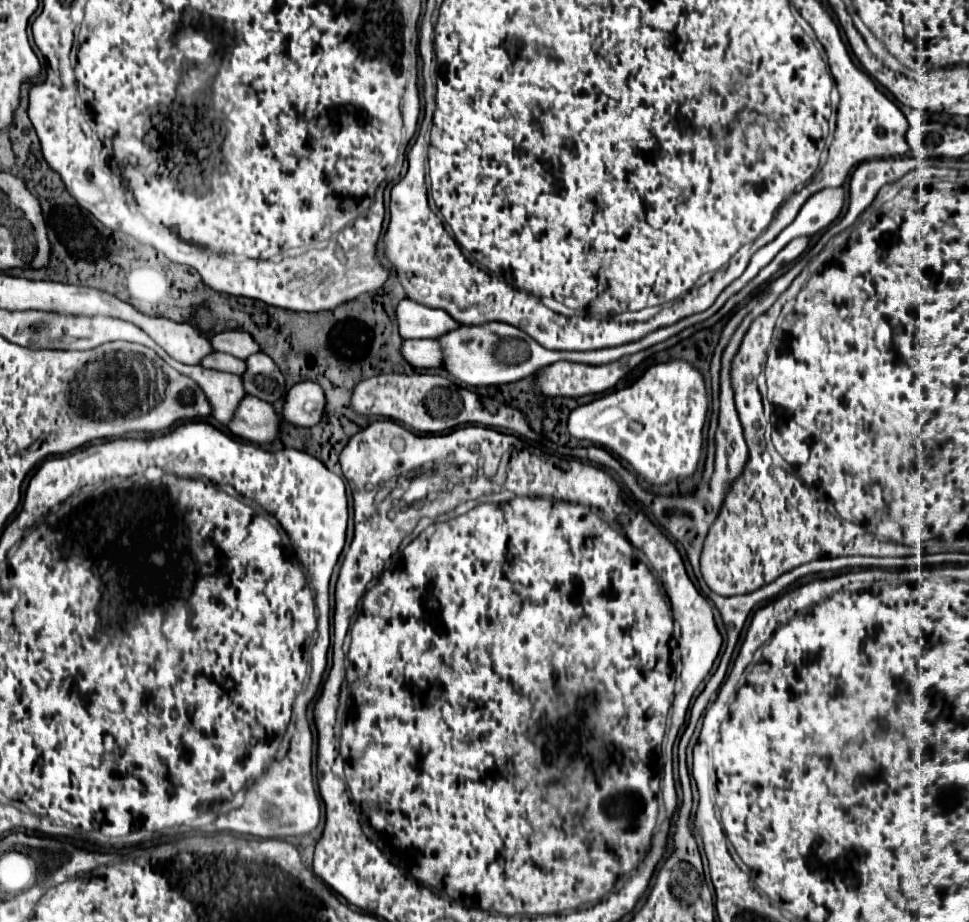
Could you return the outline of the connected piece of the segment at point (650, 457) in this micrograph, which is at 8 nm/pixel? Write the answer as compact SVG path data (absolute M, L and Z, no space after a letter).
M670 360L650 366L642 378L638 378L628 388L596 398L590 404L574 408L568 416L568 432L576 440L588 440L602 446L620 458L624 458L634 472L650 486L666 486L670 480L686 480L698 470L702 454L702 428L708 416L708 392L704 376L688 360Z

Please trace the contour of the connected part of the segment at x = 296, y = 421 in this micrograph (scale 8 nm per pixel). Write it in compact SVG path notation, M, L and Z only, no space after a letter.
M314 382L294 384L284 400L282 418L294 426L314 426L318 424L324 410L324 392Z

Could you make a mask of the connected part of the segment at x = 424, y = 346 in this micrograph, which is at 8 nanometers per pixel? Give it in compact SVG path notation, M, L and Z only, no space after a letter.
M404 340L400 352L414 368L438 368L442 364L442 352L436 340Z

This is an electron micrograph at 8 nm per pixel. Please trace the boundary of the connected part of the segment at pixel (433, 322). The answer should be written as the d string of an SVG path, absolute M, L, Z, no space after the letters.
M402 300L398 304L396 318L402 338L436 338L460 326L448 312L428 308L412 300Z

